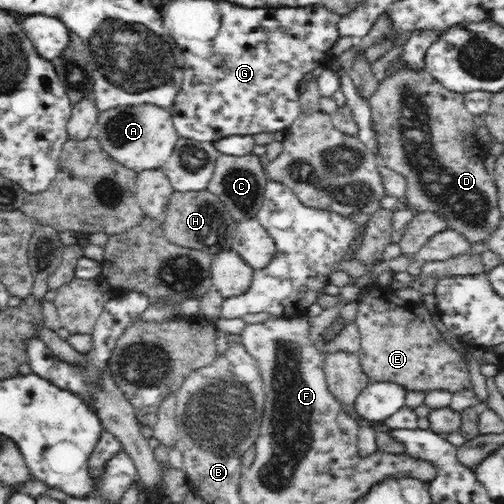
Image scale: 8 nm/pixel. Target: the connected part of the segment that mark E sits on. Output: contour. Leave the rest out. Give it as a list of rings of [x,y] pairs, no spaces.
[[[378,289],[366,296],[362,295],[357,304],[355,323],[361,338],[360,350],[357,354],[364,373],[368,374],[371,380],[392,382],[406,388],[407,391],[424,391],[426,393],[434,390],[454,393],[473,388],[466,361],[452,347],[450,340],[446,341],[440,336],[433,318],[434,314],[422,304],[408,302],[394,293],[390,293],[388,298],[384,298],[384,292],[381,290],[378,292]]]

